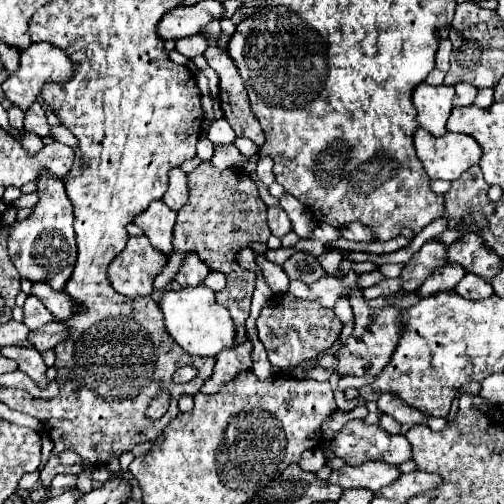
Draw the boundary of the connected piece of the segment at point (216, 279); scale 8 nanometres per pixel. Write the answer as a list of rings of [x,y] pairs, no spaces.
[[[210,271],[210,277],[206,277],[204,285],[210,287],[210,289],[214,289],[214,291],[222,291],[226,287],[226,277],[224,277],[224,273]]]

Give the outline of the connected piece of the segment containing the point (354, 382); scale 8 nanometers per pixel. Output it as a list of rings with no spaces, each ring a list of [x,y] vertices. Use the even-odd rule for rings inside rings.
[[[342,377],[340,379],[340,389],[346,389],[346,387],[362,387],[362,385],[370,385],[374,383],[372,377]]]

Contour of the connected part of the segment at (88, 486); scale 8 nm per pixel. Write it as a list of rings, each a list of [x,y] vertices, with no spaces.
[[[88,465],[80,474],[78,474],[77,488],[83,493],[88,493],[93,489],[91,476],[93,469],[93,466]]]

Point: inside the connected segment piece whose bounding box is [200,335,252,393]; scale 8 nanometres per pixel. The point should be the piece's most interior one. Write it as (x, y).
(228, 364)

